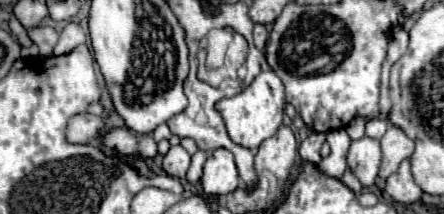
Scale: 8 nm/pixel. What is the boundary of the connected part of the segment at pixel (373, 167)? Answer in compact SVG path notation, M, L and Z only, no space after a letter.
M362 137L358 141L352 141L350 153L348 153L348 167L354 171L354 175L364 187L374 185L378 177L380 159L382 159L382 151L380 151L378 139Z

